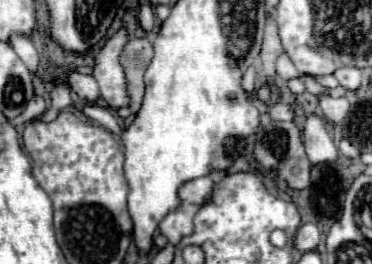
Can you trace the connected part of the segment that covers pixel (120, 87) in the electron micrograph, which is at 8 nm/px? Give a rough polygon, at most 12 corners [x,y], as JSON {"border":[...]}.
{"border":[[120,28],[96,56],[92,74],[114,110],[128,106]]}

